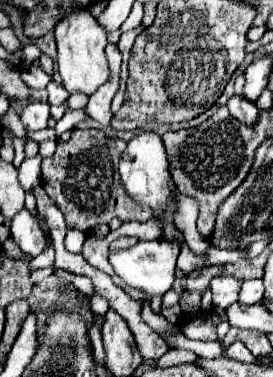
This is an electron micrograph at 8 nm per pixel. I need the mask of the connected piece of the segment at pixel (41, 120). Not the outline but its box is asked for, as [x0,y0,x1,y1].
[19,101,49,131]

